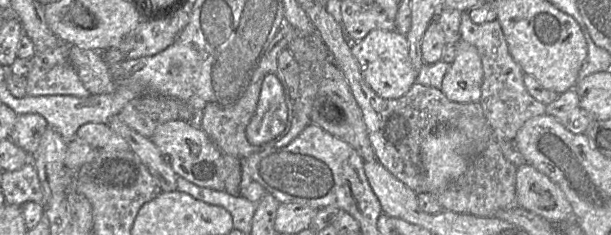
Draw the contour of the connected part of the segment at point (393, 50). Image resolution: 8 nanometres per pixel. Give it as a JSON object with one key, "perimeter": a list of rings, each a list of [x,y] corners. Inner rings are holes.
{"perimeter":[[[374,29],[362,40],[351,44],[362,75],[371,89],[384,99],[397,99],[405,95],[415,83],[418,71],[413,68],[406,35],[397,31]]]}

